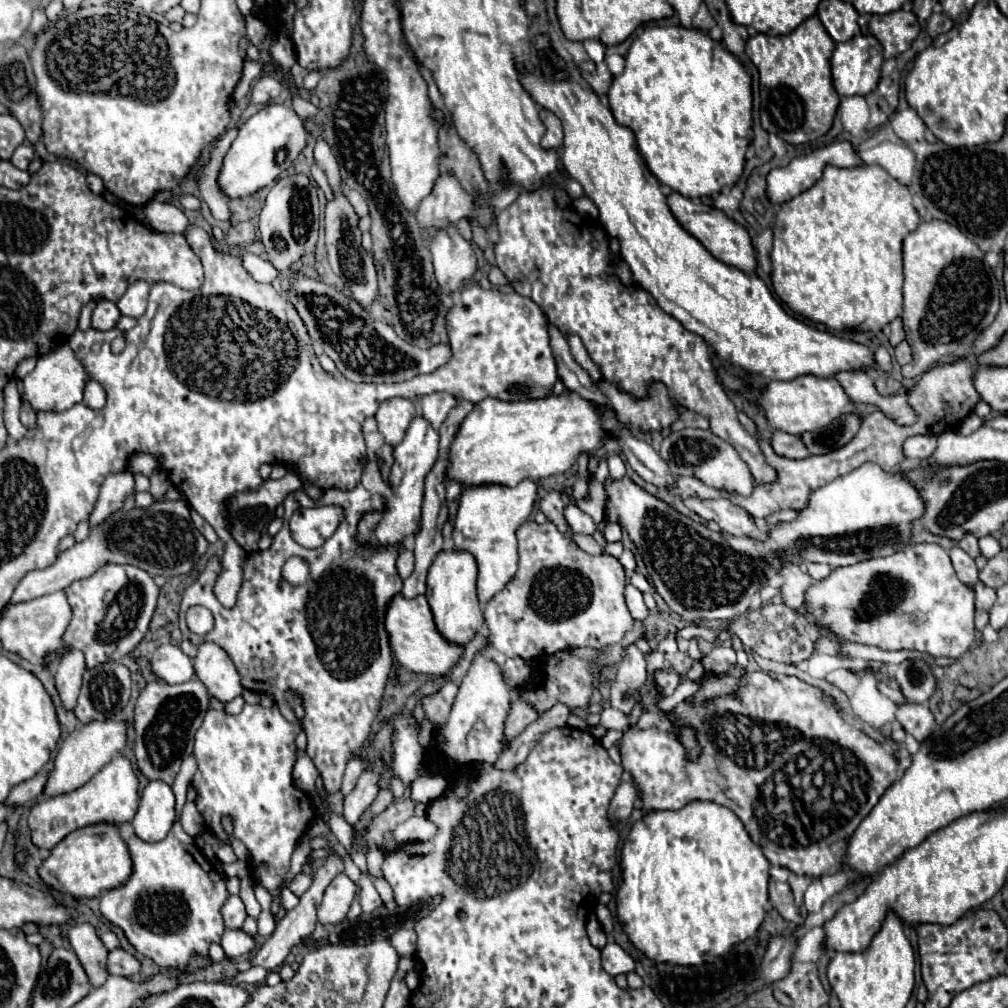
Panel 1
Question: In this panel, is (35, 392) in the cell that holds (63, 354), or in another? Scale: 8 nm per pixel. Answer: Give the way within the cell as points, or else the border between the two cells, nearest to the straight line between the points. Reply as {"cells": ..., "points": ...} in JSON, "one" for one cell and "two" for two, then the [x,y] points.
{"cells":"one","points":[[40,375]]}

